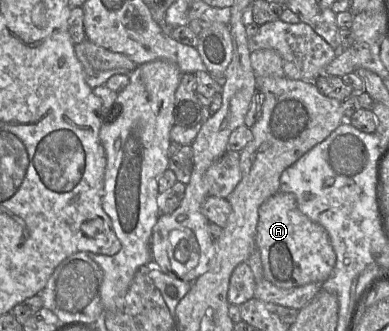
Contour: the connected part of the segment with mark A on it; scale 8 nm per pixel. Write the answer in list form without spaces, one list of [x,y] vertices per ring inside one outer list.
[[[279,191],[262,203],[258,213],[256,245],[265,279],[280,288],[293,288],[312,282],[323,283],[329,278],[336,255],[328,233],[299,210],[293,194]]]

